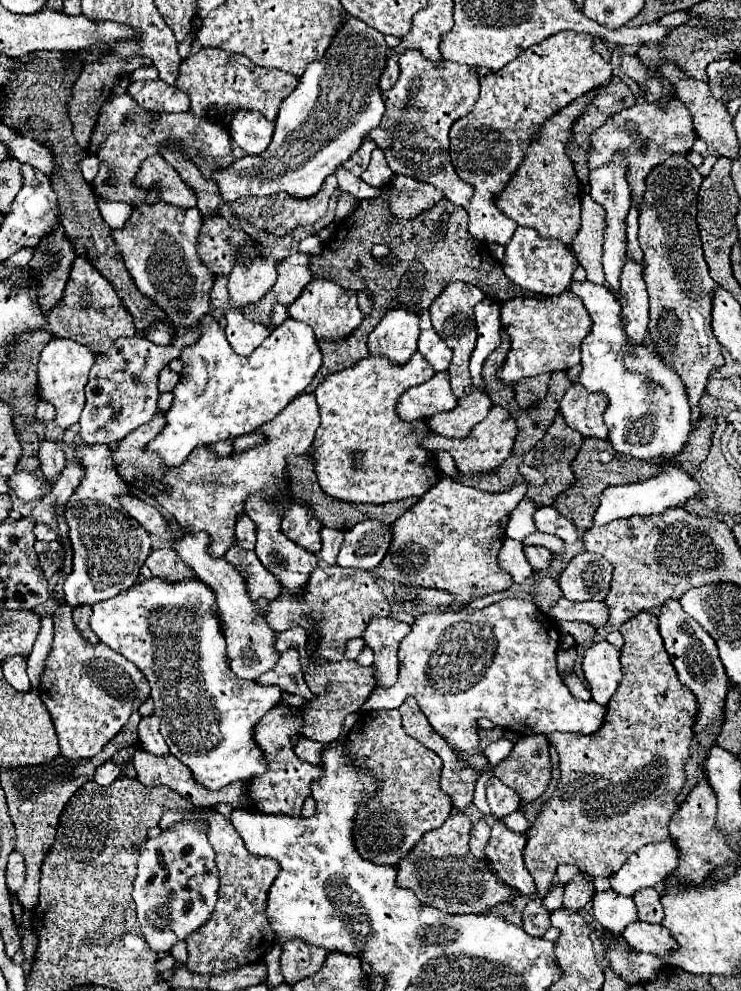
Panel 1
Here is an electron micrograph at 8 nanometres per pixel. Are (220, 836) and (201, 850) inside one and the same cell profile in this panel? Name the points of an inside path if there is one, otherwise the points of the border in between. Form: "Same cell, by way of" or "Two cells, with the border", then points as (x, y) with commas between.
Two cells, with the border (162, 831), (182, 821), (203, 819), (209, 823), (208, 837), (216, 854), (215, 862), (219, 871), (220, 886), (217, 903)

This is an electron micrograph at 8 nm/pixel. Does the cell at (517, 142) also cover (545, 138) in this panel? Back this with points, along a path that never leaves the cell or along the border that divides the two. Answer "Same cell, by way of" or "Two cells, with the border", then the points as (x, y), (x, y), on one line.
Two cells, with the border (508, 181), (521, 165), (529, 142), (531, 142), (532, 137), (543, 125), (543, 122), (567, 105)

